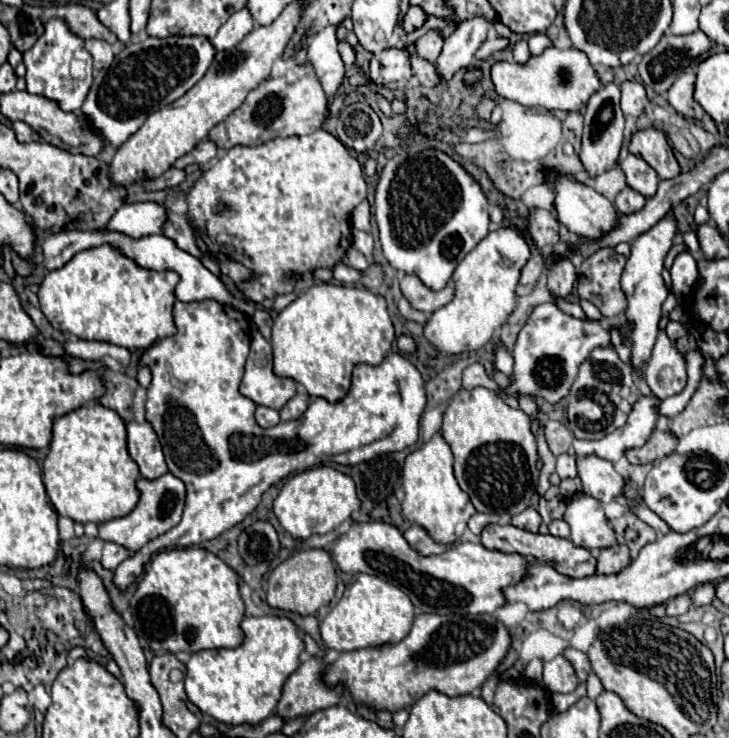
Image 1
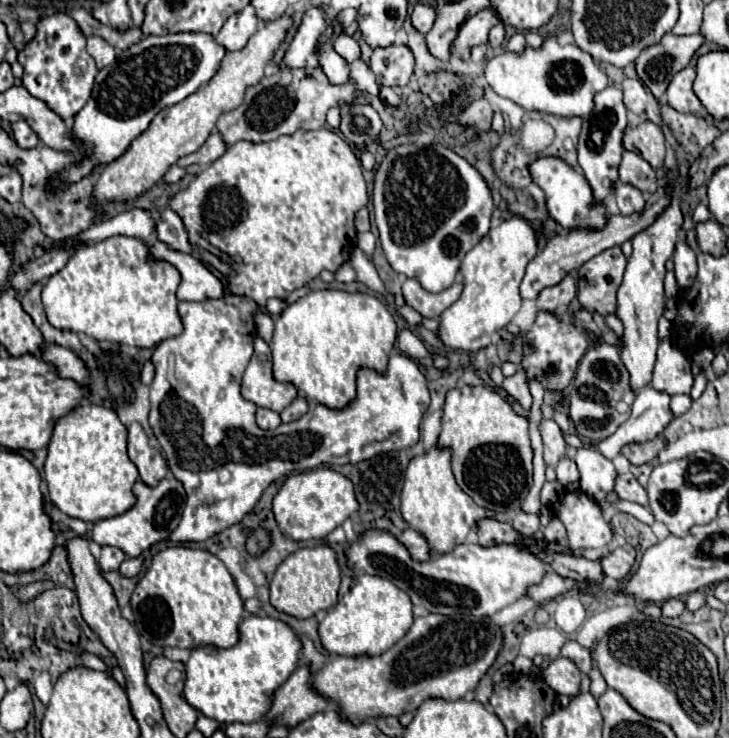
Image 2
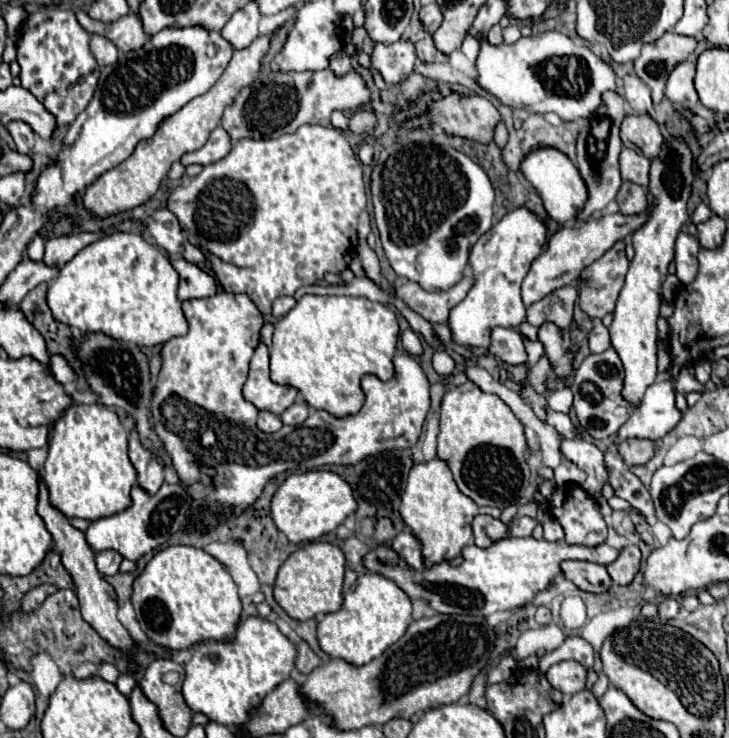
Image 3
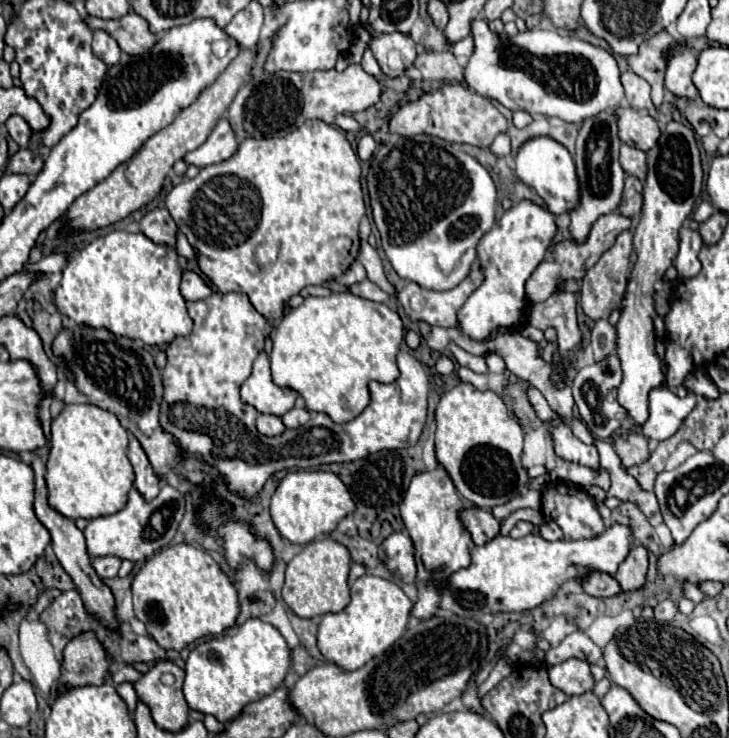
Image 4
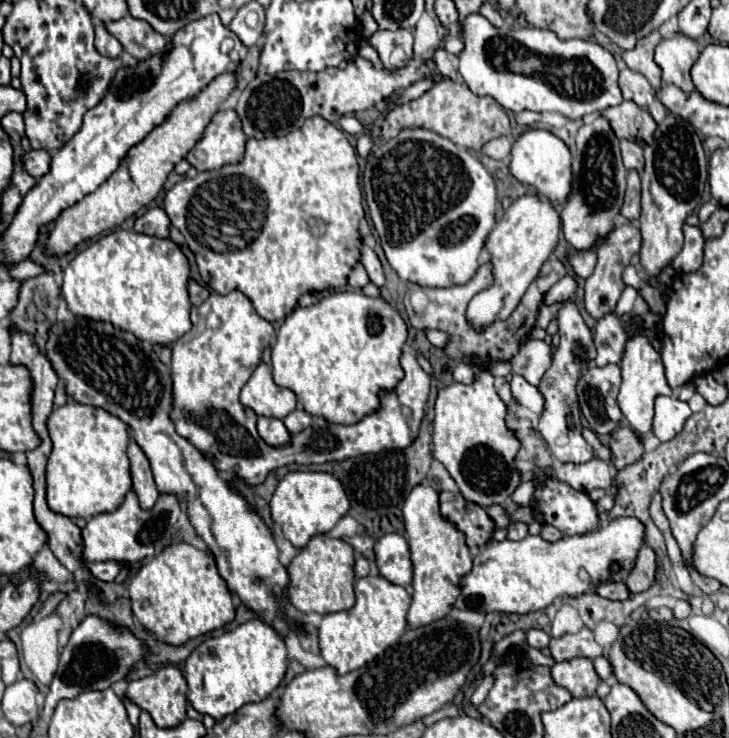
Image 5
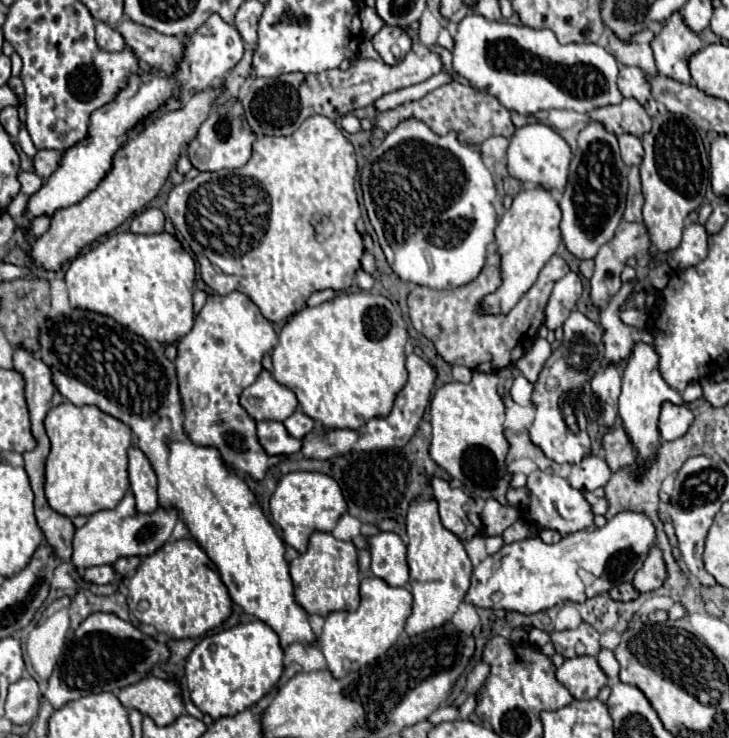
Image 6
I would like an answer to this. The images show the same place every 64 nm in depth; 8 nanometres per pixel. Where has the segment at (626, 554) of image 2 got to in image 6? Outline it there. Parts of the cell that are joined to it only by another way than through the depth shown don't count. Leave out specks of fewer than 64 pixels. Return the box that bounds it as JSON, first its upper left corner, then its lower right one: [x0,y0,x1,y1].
[632,546,668,592]

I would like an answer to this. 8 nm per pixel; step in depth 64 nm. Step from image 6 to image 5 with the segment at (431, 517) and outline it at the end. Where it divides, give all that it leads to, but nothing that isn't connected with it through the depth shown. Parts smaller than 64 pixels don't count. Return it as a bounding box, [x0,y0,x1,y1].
[402,484,472,628]

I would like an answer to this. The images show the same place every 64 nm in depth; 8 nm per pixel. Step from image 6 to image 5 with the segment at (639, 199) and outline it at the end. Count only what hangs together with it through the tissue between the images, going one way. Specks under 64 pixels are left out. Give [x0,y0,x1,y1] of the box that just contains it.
[622,170,640,220]

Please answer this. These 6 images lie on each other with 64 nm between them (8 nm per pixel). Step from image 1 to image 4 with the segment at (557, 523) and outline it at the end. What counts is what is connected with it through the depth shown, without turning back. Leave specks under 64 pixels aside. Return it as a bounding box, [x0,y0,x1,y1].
[540,520,562,540]

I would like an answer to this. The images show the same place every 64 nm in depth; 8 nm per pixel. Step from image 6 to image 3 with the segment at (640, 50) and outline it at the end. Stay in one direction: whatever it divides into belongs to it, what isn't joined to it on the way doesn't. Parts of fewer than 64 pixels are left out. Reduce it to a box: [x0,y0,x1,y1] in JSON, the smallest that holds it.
[634,32,694,104]

